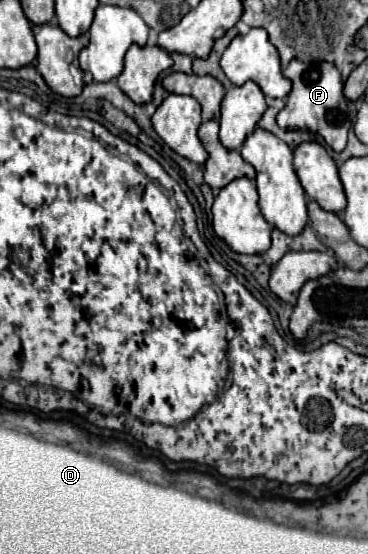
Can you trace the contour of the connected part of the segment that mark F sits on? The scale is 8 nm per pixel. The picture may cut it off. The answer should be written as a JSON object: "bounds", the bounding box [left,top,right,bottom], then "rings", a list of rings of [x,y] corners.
{"bounds":[278,61,352,151],"rings":[[[290,61],[290,65],[284,69],[284,75],[292,81],[292,91],[286,99],[286,107],[278,113],[278,125],[286,131],[306,131],[320,135],[330,149],[342,151],[346,147],[352,123],[346,113],[340,71],[332,63],[304,65],[300,61]]]}

